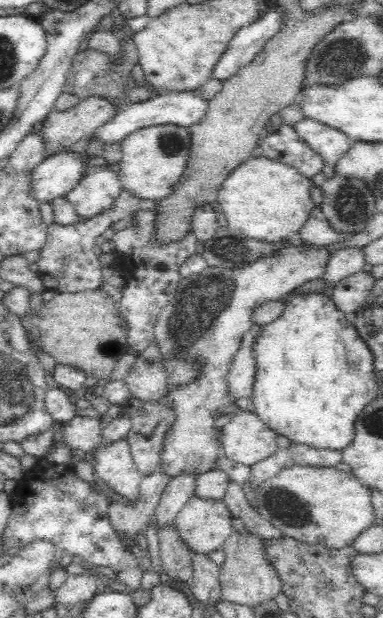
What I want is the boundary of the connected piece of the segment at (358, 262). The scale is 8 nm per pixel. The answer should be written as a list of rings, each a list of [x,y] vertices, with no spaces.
[[[346,246],[336,248],[331,253],[331,261],[327,264],[327,271],[323,278],[334,285],[337,281],[361,271],[366,263],[365,247]]]

